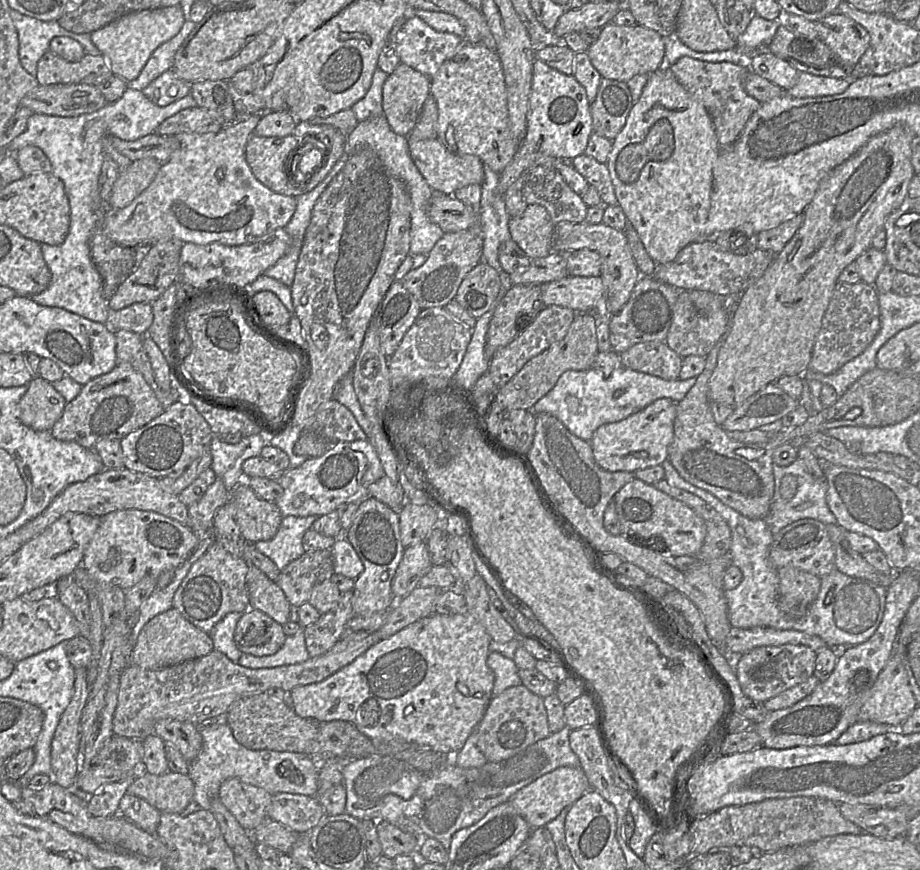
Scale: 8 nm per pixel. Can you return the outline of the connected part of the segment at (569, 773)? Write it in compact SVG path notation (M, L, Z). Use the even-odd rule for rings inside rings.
M565 766L544 774L520 789L510 798L509 802L532 829L537 829L545 827L563 809L570 808L590 789L588 779L581 767Z

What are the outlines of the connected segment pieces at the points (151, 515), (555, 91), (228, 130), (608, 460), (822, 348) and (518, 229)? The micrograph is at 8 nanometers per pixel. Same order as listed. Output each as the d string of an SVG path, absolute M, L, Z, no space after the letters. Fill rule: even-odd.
M118 510L100 518L100 525L84 551L82 565L96 580L123 590L148 574L160 575L175 569L198 544L198 537L188 526L157 512Z
M535 58L525 136L512 161L498 174L498 194L505 197L508 188L544 157L571 161L584 154L593 133L590 103L584 87L571 75L563 74Z
M254 114L246 119L240 120L237 123L227 124L217 133L179 133L176 135L168 135L175 136L180 142L180 147L175 150L170 155L168 161L161 166L152 183L128 206L121 209L111 209L107 206L107 213L103 221L104 234L116 244L131 248L149 247L159 241L166 241L169 239L178 239L184 243L193 243L197 245L220 243L227 246L238 246L253 243L278 228L285 228L296 210L297 199L293 196L286 196L276 193L263 185L254 176L245 157L245 148L248 138L254 134L254 130L261 119L261 116L262 114Z
M662 398L623 420L599 426L589 441L596 463L606 471L632 473L661 465L674 438L676 410L677 402Z
M837 281L822 319L808 369L822 374L835 373L860 355L873 341L879 329L880 309L875 287L862 281L855 284Z
M530 205L524 213L509 220L510 238L531 259L544 258L553 252L555 224L541 205Z

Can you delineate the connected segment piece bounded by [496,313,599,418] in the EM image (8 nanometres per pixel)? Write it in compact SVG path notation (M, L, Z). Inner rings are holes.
M577 313L566 336L559 342L530 359L521 370L515 374L505 385L499 387L496 394L498 413L503 413L506 418L507 412L515 409L531 410L532 407L545 396L557 383L559 377L567 370L588 370L591 368L596 355L598 354L598 342L596 327L599 317L595 313Z

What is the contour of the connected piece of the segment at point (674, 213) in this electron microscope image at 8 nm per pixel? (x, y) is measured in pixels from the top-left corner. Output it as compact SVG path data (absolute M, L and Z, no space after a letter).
M668 67L659 68L651 73L649 80L644 87L642 94L637 102L634 103L625 125L612 140L612 149L606 163L612 184L615 190L618 205L625 213L629 227L632 227L638 234L647 253L657 264L664 264L672 261L679 251L686 245L704 238L704 230L706 227L710 207L711 193L713 183L713 166L720 153L720 146L717 141L715 129L705 107L701 102L694 98L672 75Z

